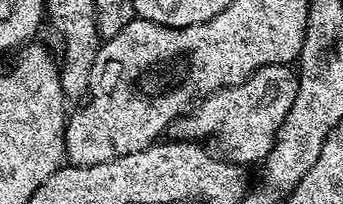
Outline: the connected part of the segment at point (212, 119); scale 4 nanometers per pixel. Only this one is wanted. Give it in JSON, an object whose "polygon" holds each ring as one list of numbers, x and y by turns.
{"polygon":[[267,65,259,69,257,73,250,74,241,85,229,85,227,89,219,89,217,93,211,93,205,97,191,112,179,117,170,126,171,136,185,141,199,142,203,142,204,137,217,137,228,148,227,160,241,163,246,167,251,166,251,161,263,162,274,143,276,132,282,127,294,103,294,95,298,95,299,86,300,78,295,68,286,65]]}

